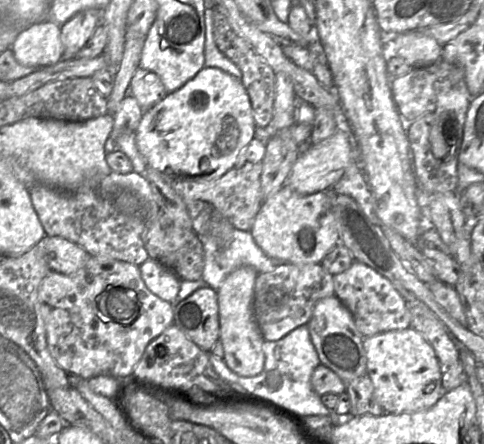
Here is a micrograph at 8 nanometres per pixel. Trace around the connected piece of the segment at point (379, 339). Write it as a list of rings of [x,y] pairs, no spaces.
[[[412,327],[365,337],[363,346],[374,397],[385,412],[399,414],[426,410],[446,392],[442,386],[442,366],[433,347]]]

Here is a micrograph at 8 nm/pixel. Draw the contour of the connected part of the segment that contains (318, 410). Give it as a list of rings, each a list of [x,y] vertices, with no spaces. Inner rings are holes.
[[[307,324],[302,325],[277,341],[264,341],[262,349],[265,356],[264,368],[256,376],[243,377],[233,372],[223,359],[209,353],[209,359],[215,372],[226,382],[243,387],[247,393],[267,398],[301,416],[325,416],[332,414],[321,402],[311,384],[311,375],[320,364],[318,353],[311,341]]]

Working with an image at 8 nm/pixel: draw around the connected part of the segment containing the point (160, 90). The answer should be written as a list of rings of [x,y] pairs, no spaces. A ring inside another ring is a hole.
[[[139,68],[133,75],[129,92],[144,112],[154,107],[168,94],[157,75],[142,68]]]

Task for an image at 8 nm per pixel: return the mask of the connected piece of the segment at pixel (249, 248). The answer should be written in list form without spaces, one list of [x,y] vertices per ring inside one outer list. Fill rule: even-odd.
[[[235,228],[233,233],[233,241],[227,248],[221,248],[217,244],[214,236],[211,233],[198,235],[198,237],[199,240],[201,241],[204,251],[204,269],[202,279],[197,281],[182,280],[179,293],[176,299],[171,303],[174,307],[182,300],[190,296],[197,289],[202,288],[204,286],[209,286],[210,288],[216,290],[217,292],[217,290],[220,288],[225,278],[231,272],[242,266],[251,266],[258,272],[258,274],[261,274],[273,271],[278,266],[278,264],[282,263],[277,262],[268,257],[258,247],[258,245],[256,244],[251,235],[251,232],[249,231],[242,231]]]

